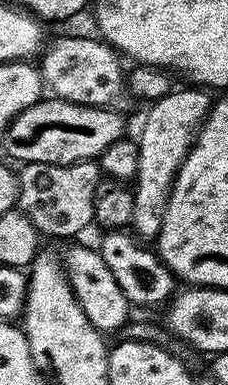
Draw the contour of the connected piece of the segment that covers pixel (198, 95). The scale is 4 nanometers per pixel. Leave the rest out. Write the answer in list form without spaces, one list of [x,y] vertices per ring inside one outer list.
[[[190,88],[194,90],[171,89],[169,94],[163,98],[157,98],[155,102],[149,103],[146,119],[142,122],[142,131],[136,134],[138,151],[140,152],[140,168],[138,177],[133,179],[132,189],[134,191],[134,208],[132,210],[132,230],[143,243],[150,244],[157,239],[160,232],[160,224],[164,224],[164,212],[168,204],[170,189],[174,183],[174,178],[178,174],[178,169],[182,166],[182,161],[194,145],[195,138],[198,137],[198,131],[202,128],[207,114],[210,112],[212,98],[205,89]]]

